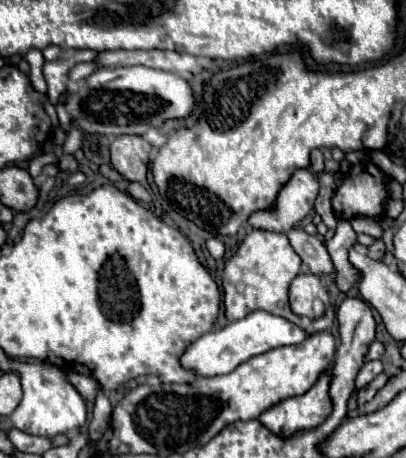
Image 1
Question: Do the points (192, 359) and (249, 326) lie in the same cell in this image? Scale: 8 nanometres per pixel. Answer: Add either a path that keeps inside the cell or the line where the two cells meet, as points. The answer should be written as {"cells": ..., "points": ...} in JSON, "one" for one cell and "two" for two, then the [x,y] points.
{"cells":"one","points":[[220,342]]}

